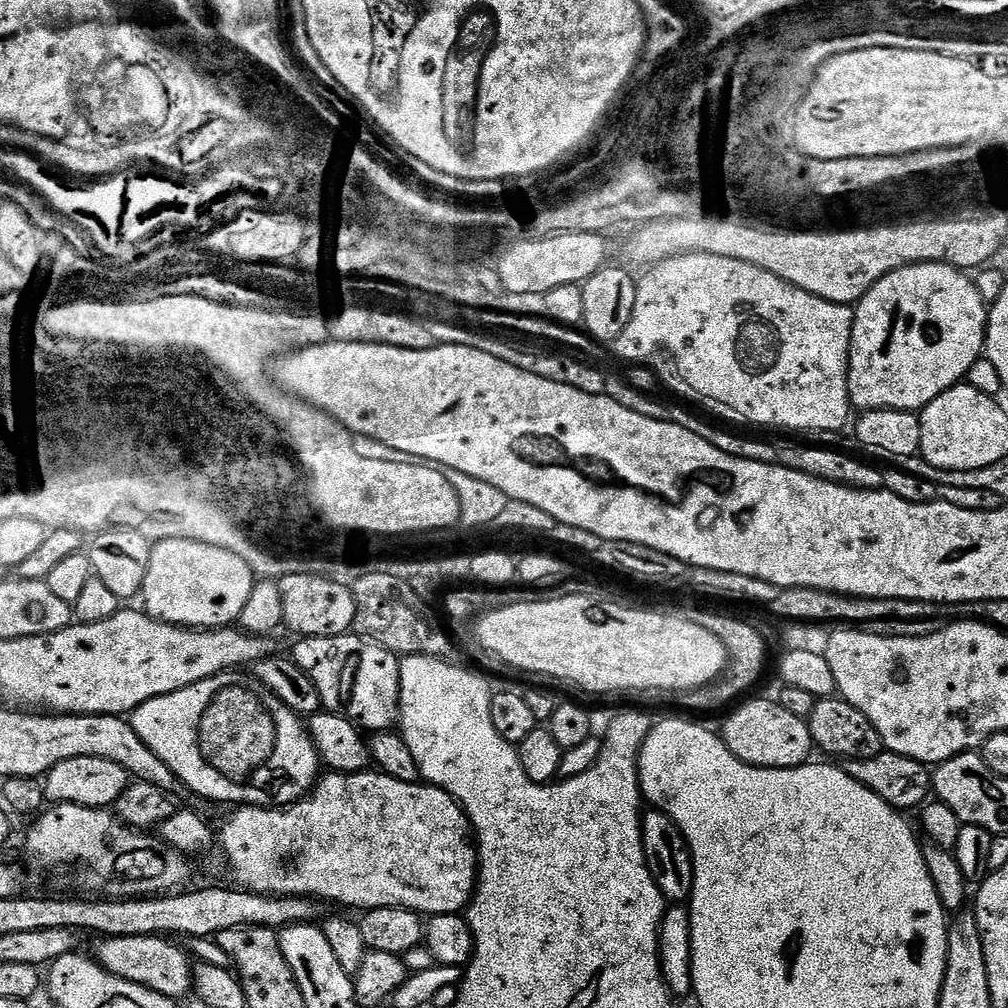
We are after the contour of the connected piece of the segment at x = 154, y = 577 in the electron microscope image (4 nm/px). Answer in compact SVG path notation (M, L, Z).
M164 540L153 543L150 554L150 566L144 579L142 589L143 611L167 624L176 624L179 628L195 628L197 630L211 630L226 628L239 621L246 601L250 599L250 590L254 577L250 566L238 554L230 554L228 550L218 546L206 545L192 540Z

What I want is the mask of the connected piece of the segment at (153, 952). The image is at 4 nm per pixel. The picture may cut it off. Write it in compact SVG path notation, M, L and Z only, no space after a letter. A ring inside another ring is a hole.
M110 936L99 941L94 959L110 974L138 986L146 986L163 996L181 998L194 988L194 964L179 943L160 936L118 938Z

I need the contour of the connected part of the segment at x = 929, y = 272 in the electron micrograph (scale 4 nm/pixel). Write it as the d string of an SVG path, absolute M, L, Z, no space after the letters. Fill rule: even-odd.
M906 264L904 267L886 274L872 286L854 308L852 345L848 355L848 399L851 400L853 409L859 410L861 413L877 412L878 410L919 413L930 402L934 402L934 398L938 398L938 394L961 383L967 377L970 366L974 366L974 362L981 359L984 352L984 338L988 330L988 313L989 309L986 307L984 299L980 297L980 291L977 290L973 277L949 264Z

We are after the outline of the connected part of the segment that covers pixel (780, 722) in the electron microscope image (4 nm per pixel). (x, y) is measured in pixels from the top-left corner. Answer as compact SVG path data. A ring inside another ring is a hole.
M775 699L751 700L727 713L722 739L729 750L742 762L759 768L797 768L809 763L813 759L814 745L808 721L794 718L794 714L789 714Z

